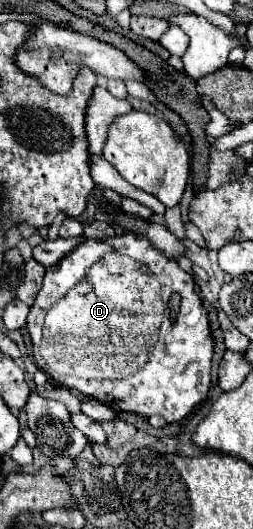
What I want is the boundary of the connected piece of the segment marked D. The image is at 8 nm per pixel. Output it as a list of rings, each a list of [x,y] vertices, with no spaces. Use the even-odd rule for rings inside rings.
[[[126,233],[120,237],[110,237],[110,241],[104,243],[110,245],[114,251],[106,253],[98,263],[96,263],[96,241],[86,239],[72,253],[68,253],[58,265],[46,269],[42,289],[36,297],[36,303],[30,307],[26,323],[28,333],[32,337],[34,361],[58,385],[94,397],[114,411],[130,411],[144,417],[160,415],[168,423],[178,423],[208,397],[210,365],[214,359],[214,339],[210,333],[208,311],[204,309],[200,297],[194,291],[194,279],[186,271],[182,271],[176,261],[166,259],[140,235]],[[134,365],[146,367],[142,367],[142,371],[134,371]]]

